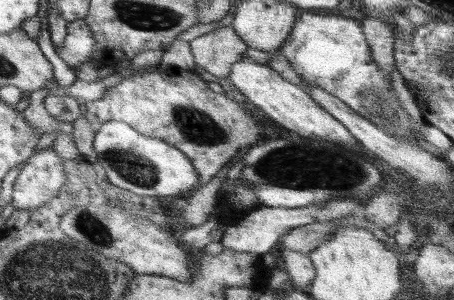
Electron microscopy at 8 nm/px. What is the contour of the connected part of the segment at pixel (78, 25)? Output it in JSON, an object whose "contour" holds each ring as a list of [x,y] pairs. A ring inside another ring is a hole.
{"contour":[[[75,19],[67,23],[67,37],[63,46],[55,47],[55,52],[67,66],[80,67],[83,62],[90,62],[94,54],[95,38],[87,26],[86,20]]]}

